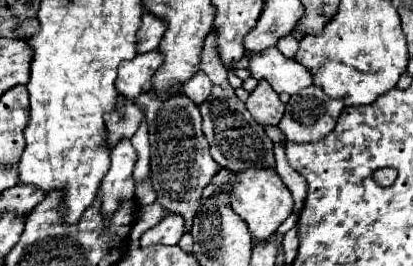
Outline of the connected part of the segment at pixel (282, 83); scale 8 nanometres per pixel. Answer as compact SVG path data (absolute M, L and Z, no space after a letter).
M277 48L263 50L261 54L247 52L247 56L249 56L247 68L249 74L255 80L267 80L277 94L281 92L295 94L313 84L313 78L305 70L305 66L285 58Z

